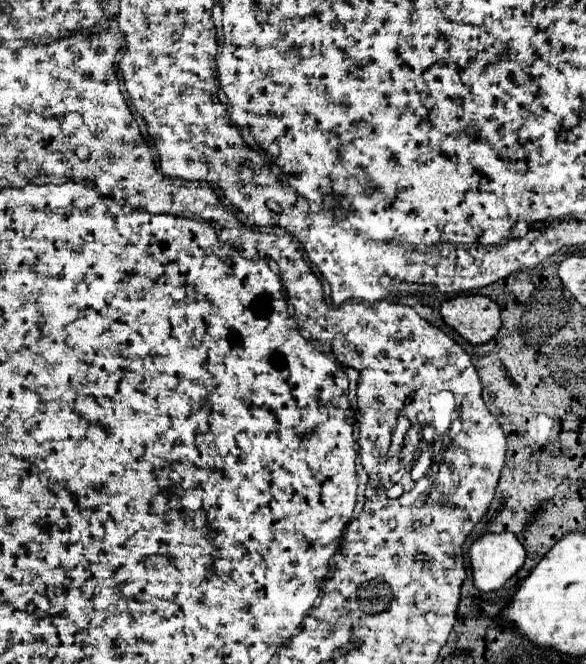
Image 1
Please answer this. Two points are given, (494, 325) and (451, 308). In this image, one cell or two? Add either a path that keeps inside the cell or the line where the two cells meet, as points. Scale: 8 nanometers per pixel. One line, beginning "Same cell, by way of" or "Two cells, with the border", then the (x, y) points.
Same cell, by way of (472, 315)

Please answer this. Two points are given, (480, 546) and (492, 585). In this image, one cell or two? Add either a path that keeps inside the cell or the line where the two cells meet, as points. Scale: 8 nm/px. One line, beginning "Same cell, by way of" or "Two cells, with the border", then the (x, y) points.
Same cell, by way of (493, 563)

